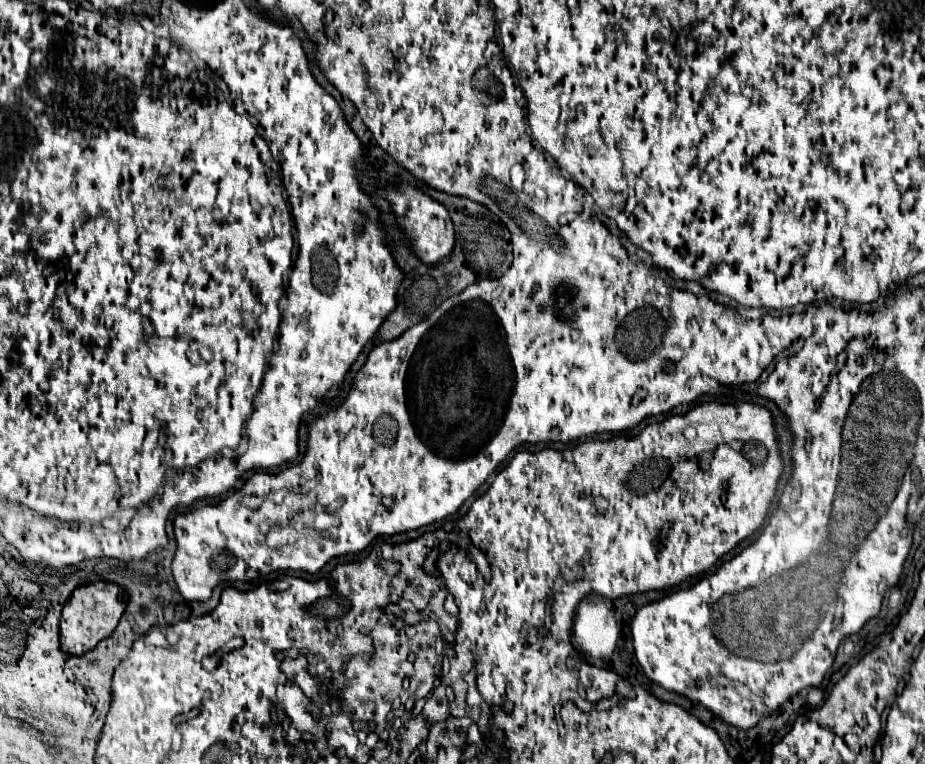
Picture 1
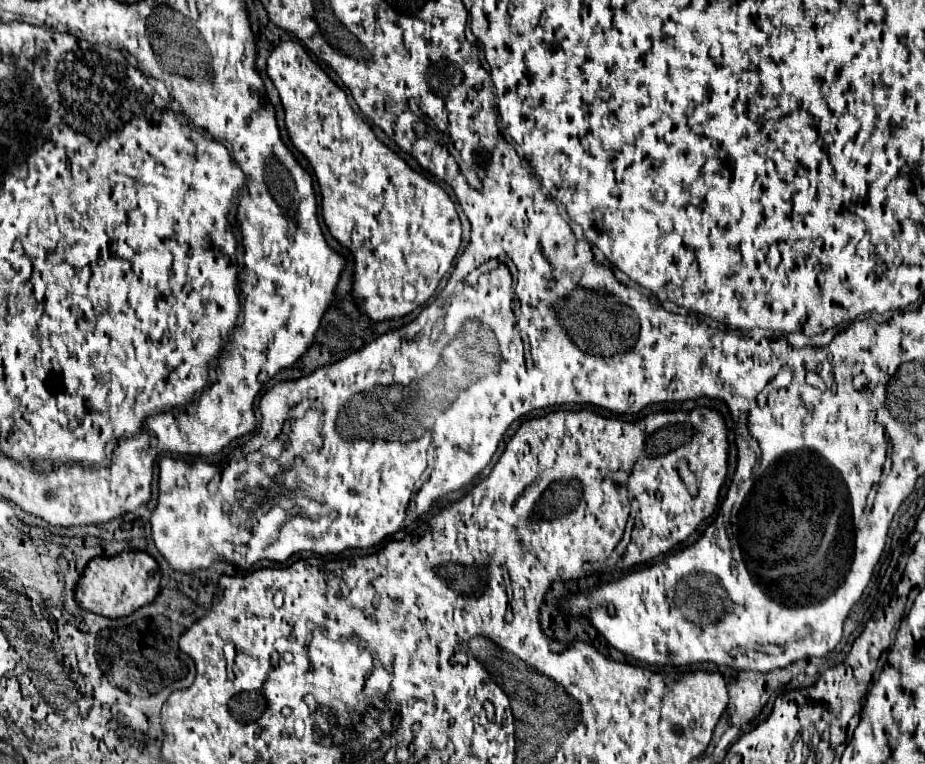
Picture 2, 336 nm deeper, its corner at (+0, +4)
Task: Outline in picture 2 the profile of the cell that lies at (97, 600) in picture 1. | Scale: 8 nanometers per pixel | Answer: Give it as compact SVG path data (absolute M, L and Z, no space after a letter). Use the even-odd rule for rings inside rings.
M128 550L110 558L94 558L84 570L80 584L76 586L76 600L84 610L90 610L98 616L126 616L154 602L160 592L160 578L162 574L158 562L142 550Z

